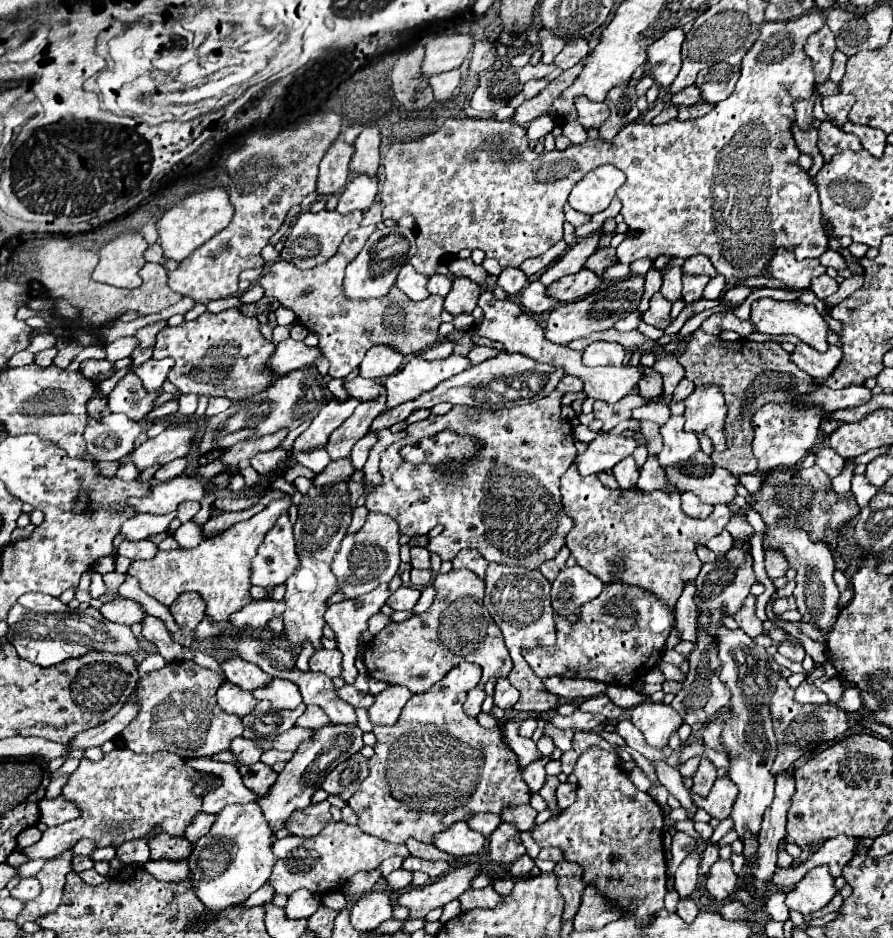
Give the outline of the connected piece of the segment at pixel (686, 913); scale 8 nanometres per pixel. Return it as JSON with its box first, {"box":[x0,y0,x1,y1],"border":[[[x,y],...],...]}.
{"box":[677,899,699,921],"border":[[[681,899],[679,905],[677,905],[677,915],[683,919],[683,921],[695,921],[699,913],[699,907],[693,899]]]}

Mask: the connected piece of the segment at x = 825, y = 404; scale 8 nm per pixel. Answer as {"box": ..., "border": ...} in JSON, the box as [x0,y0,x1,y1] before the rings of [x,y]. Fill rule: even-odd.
{"box":[679,329,871,477],"border":[[[701,329],[691,335],[687,341],[687,349],[683,355],[679,355],[679,363],[685,367],[685,377],[693,381],[695,385],[713,385],[717,383],[723,389],[725,403],[727,403],[727,449],[723,453],[713,453],[711,459],[721,465],[723,469],[731,471],[735,477],[742,474],[753,474],[757,471],[758,461],[751,449],[753,441],[753,429],[751,429],[751,415],[757,407],[777,401],[799,401],[799,403],[815,403],[821,405],[827,413],[833,413],[837,409],[849,409],[859,407],[871,399],[871,389],[863,385],[851,385],[839,391],[833,391],[829,387],[817,387],[813,377],[809,377],[805,371],[801,371],[795,363],[789,361],[789,353],[781,349],[779,343],[753,343],[747,339],[739,339],[733,343],[727,343],[719,337],[707,335]]]}

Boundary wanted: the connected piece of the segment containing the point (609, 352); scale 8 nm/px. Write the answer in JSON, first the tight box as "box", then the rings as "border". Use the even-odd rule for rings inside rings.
{"box":[583,343,625,367],"border":[[[591,343],[585,351],[583,351],[583,363],[589,367],[597,367],[597,365],[617,365],[621,363],[625,357],[625,349],[617,343]]]}

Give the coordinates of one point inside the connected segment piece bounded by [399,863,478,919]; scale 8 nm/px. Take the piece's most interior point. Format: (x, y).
(420, 901)

